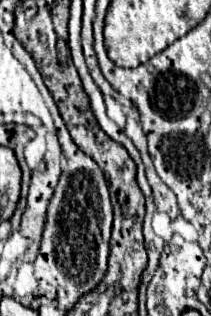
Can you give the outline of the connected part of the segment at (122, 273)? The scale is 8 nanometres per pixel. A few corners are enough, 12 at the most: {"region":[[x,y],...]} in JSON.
{"region":[[68,44],[34,58],[74,144],[110,186],[108,272],[138,298],[148,258],[136,164],[98,126]]}

